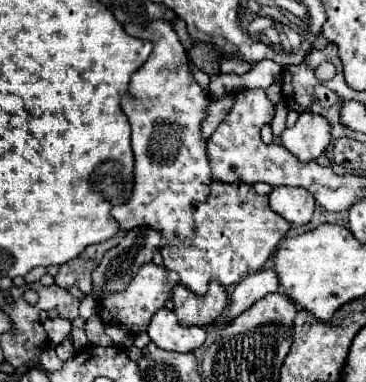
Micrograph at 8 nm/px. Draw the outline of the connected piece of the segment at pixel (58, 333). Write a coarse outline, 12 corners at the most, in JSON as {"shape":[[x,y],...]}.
{"shape":[[47,318],[45,332],[61,344],[71,334],[67,318]]}

